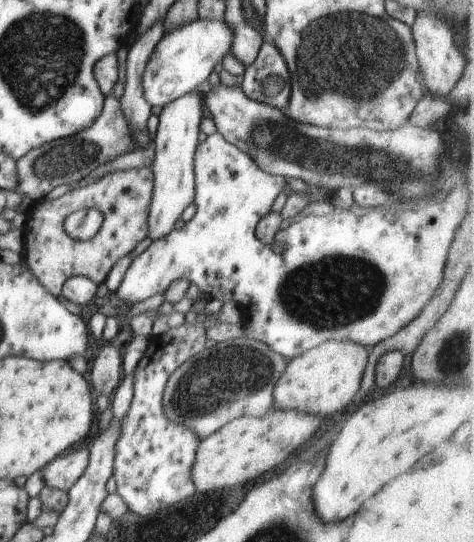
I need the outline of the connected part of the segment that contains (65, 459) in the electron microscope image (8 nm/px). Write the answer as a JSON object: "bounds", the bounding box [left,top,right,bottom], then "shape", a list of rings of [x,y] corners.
{"bounds":[43,448,89,489],"shape":[[[89,448],[58,456],[43,469],[43,480],[47,488],[69,489],[81,478],[88,465]]]}

